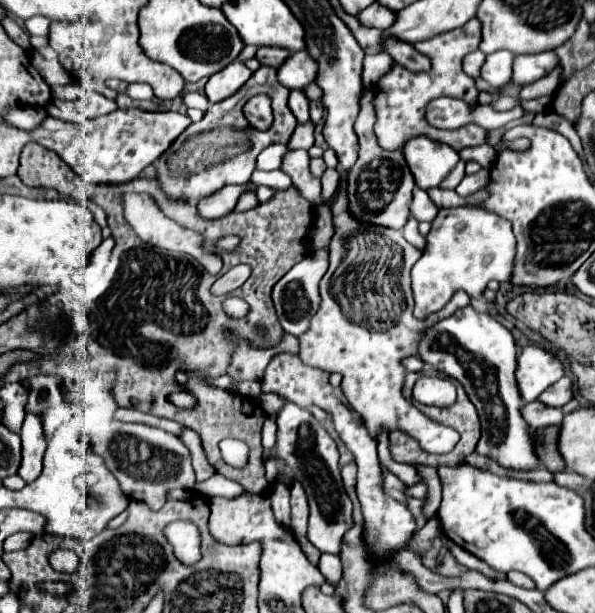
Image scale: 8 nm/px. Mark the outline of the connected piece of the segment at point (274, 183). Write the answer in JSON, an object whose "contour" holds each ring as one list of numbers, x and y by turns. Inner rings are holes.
{"contour":[[255,170,251,174,251,184,253,186,269,186,273,190,285,190,285,188,291,186,291,178,287,174,283,174,281,170,275,170,275,172]]}

